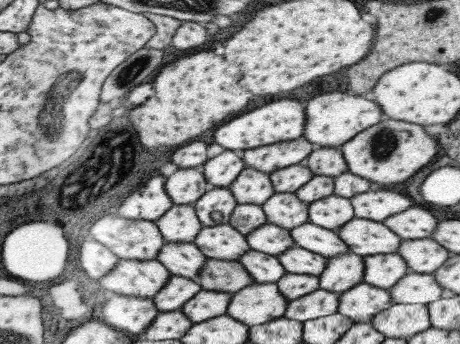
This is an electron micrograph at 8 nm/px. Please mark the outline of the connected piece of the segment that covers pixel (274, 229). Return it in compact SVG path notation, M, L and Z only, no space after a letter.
M274 224L258 226L246 236L246 242L248 242L250 250L264 252L264 254L270 254L270 256L278 256L278 254L282 254L284 250L290 248L288 230L282 230Z

